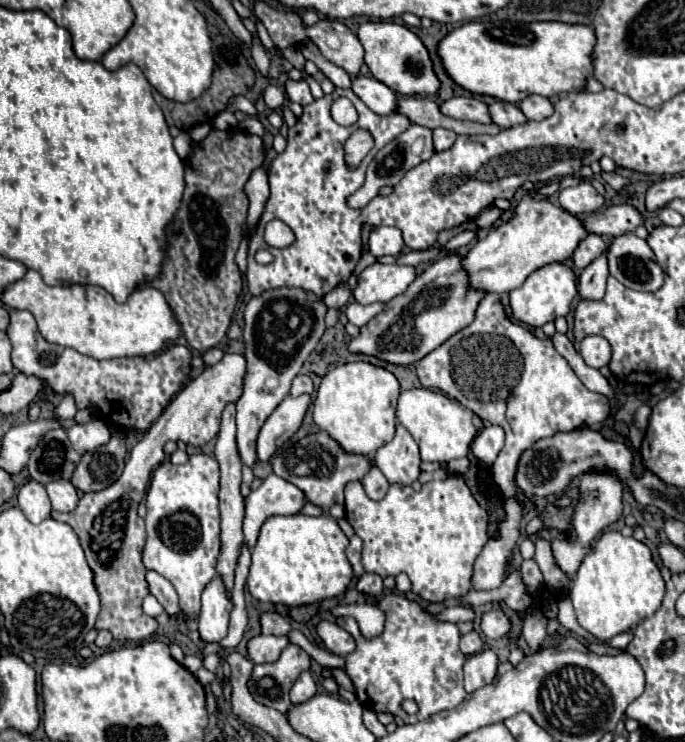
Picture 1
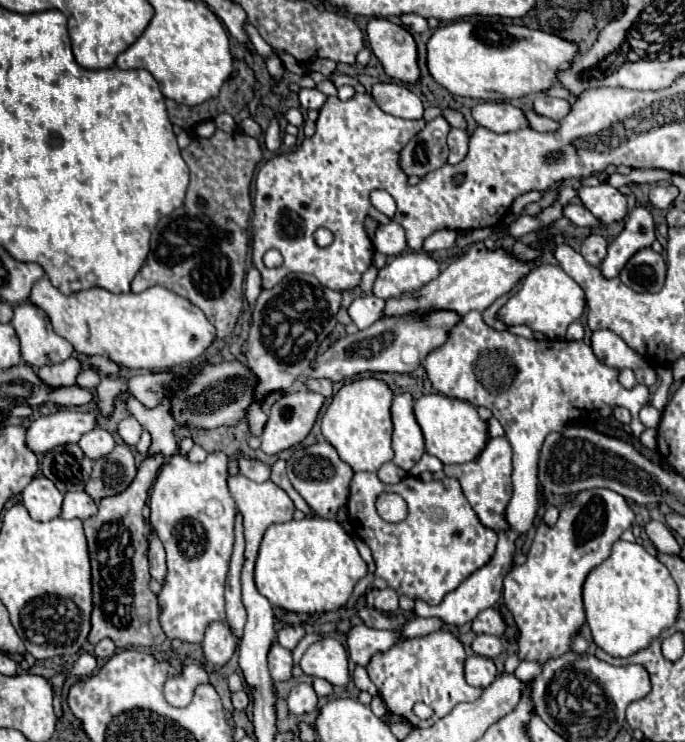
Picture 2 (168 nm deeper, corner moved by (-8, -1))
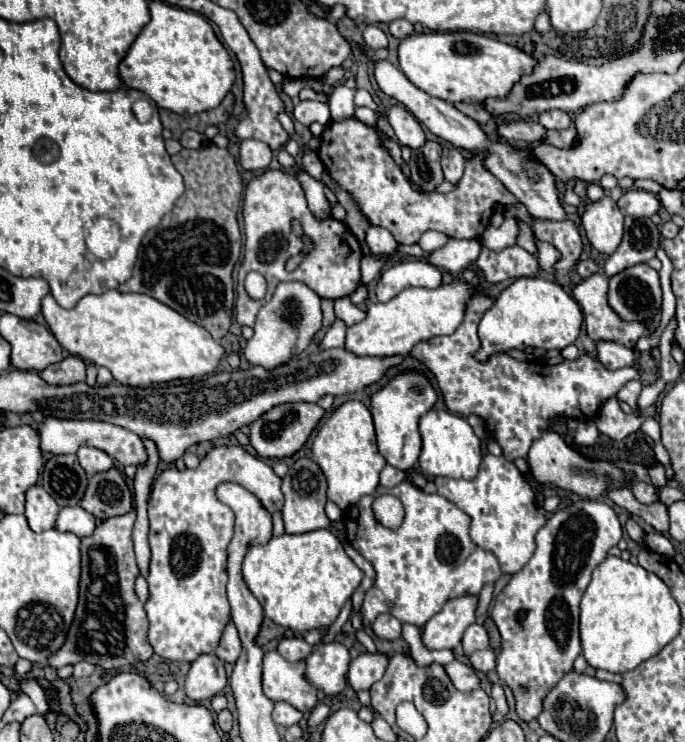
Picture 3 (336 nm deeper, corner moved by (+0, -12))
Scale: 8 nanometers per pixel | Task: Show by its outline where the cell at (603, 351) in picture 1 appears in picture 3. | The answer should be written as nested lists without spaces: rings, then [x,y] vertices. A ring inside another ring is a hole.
[[[598,342],[596,346],[598,360],[608,368],[608,370],[618,370],[626,366],[636,364],[636,354],[632,348],[626,348],[618,342]]]

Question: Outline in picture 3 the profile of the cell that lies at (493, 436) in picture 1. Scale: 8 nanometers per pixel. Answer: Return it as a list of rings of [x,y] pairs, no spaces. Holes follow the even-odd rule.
[[[486,454],[474,480],[436,478],[434,482],[440,496],[472,516],[472,540],[482,550],[488,550],[498,558],[502,574],[516,574],[526,566],[536,548],[534,536],[546,524],[546,514],[534,504],[536,496],[530,484],[510,460],[506,460],[504,456]]]

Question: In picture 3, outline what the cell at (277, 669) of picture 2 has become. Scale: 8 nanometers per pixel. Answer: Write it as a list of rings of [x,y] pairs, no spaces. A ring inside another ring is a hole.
[[[276,650],[264,654],[264,674],[262,674],[264,694],[272,702],[288,702],[304,716],[312,712],[318,698],[316,688],[306,678],[304,662],[288,662]]]

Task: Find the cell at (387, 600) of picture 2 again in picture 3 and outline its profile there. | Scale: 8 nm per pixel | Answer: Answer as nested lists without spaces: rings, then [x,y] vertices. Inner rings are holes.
[[[384,614],[376,618],[376,622],[372,624],[372,630],[382,640],[396,640],[402,634],[402,624],[392,614]]]

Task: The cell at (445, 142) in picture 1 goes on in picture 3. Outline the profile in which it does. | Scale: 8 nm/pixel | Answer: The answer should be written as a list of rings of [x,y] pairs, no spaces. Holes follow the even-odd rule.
[[[444,148],[442,150],[442,170],[444,170],[444,178],[448,182],[458,182],[464,174],[464,158],[460,154],[458,148]]]

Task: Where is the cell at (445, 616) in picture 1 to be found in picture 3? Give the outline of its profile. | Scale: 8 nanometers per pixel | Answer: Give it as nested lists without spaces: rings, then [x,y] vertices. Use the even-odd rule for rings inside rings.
[[[370,652],[360,654],[350,664],[348,682],[356,692],[370,690],[370,686],[384,676],[386,666],[388,666],[388,658],[382,654],[370,654]]]

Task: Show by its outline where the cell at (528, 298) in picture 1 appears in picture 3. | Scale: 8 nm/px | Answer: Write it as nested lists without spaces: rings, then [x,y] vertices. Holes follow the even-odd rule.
[[[518,278],[508,284],[496,296],[494,304],[484,312],[478,326],[482,346],[476,352],[476,360],[486,362],[492,354],[524,350],[526,346],[542,350],[562,350],[574,344],[580,334],[580,326],[582,310],[562,286],[546,278]]]

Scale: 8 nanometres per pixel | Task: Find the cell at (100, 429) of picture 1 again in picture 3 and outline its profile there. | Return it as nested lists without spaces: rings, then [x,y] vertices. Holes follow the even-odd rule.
[[[82,446],[78,450],[78,460],[80,460],[80,466],[88,472],[88,476],[94,476],[98,472],[106,472],[114,466],[114,460],[106,452],[92,448],[92,446]]]

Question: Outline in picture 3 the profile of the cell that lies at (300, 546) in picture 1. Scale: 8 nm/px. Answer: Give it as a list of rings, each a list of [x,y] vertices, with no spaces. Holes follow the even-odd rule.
[[[330,530],[282,534],[270,538],[264,546],[256,544],[248,550],[242,572],[246,586],[262,604],[264,614],[274,624],[292,632],[330,628],[364,578],[362,570],[350,560]]]

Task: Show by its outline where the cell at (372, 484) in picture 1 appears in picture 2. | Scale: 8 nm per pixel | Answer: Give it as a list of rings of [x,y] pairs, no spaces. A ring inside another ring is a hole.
[[[384,463],[376,475],[378,475],[378,479],[380,479],[382,483],[396,483],[396,481],[400,481],[406,473],[404,473],[400,467],[396,467],[394,463]]]

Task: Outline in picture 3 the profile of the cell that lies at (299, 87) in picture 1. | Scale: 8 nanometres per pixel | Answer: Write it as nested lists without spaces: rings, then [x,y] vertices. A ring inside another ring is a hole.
[[[302,100],[296,108],[294,108],[294,118],[304,124],[310,126],[312,122],[320,122],[320,124],[328,124],[330,122],[330,110],[326,104],[322,102],[314,102],[314,100]]]

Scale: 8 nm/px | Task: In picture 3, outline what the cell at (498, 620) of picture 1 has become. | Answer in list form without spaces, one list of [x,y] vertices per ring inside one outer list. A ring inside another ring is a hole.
[[[480,624],[468,626],[466,632],[464,632],[464,636],[462,636],[462,646],[464,646],[464,654],[468,658],[472,656],[472,652],[488,648],[488,634],[486,634],[484,626],[480,626]]]

